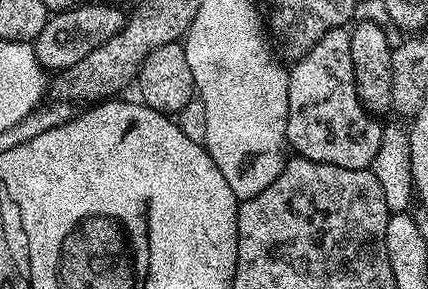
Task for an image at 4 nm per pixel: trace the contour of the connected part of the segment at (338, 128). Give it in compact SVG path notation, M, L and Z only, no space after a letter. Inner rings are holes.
M332 28L332 32L324 32L324 36L316 40L314 47L289 67L288 73L290 79L288 80L286 141L289 149L297 157L307 158L320 164L332 164L336 168L364 170L373 167L376 151L380 148L383 123L363 106L358 95L352 64L350 30Z

